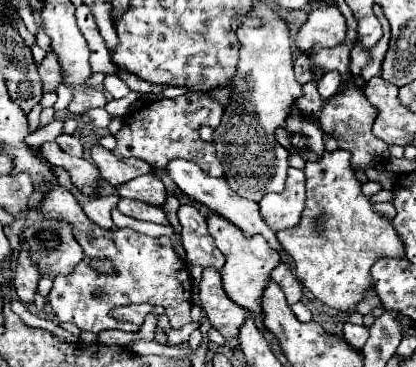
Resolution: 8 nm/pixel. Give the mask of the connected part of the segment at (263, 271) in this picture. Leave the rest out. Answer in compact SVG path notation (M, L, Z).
M211 215L207 219L209 225L209 233L215 239L215 245L219 247L219 251L225 257L225 265L221 269L221 279L223 279L223 289L229 295L231 301L235 301L239 307L247 309L253 319L255 325L259 329L265 329L263 319L263 309L261 309L261 297L263 291L269 283L269 275L273 271L273 267L281 261L281 255L277 251L273 251L267 241L263 241L263 237L243 237L243 233L239 233L239 229L235 229L235 225L231 225L229 221L225 221L219 215Z

